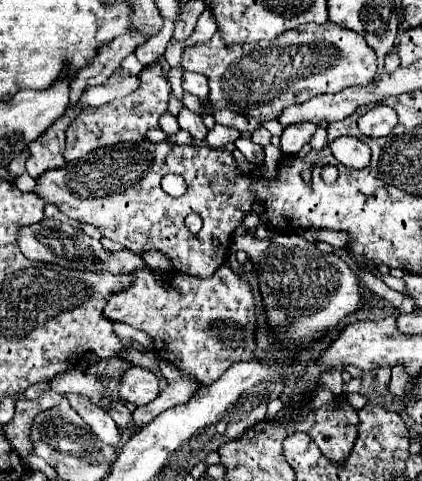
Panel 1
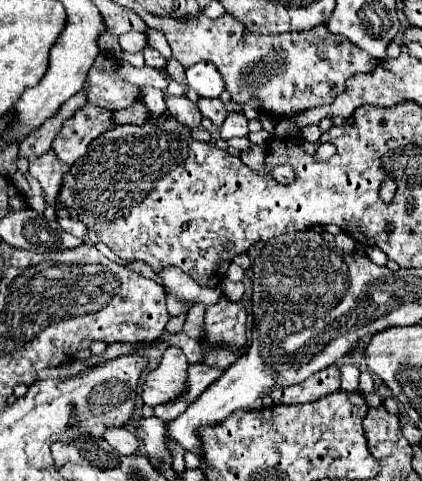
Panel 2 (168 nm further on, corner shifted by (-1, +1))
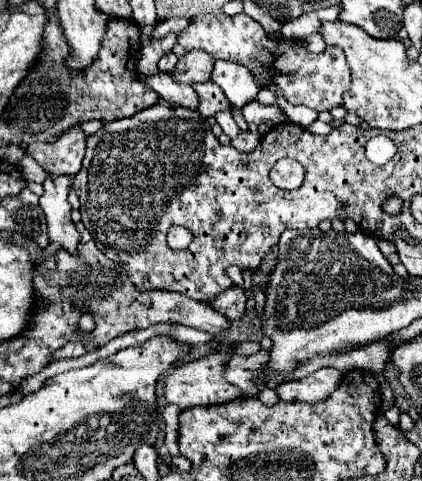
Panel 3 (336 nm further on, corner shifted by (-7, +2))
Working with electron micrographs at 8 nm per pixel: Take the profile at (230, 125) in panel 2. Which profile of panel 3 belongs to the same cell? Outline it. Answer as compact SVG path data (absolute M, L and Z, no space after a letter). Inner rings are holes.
M250 101L248 105L244 105L242 109L242 115L246 119L246 123L272 123L272 125L278 125L284 121L284 111L278 107L278 105L264 105L264 103L258 103L258 101Z

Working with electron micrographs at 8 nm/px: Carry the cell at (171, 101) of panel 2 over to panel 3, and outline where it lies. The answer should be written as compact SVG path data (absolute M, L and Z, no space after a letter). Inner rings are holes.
M158 71L154 75L144 77L144 81L148 83L150 89L154 89L168 103L184 105L188 109L196 109L198 107L198 97L196 97L194 89L190 85L184 85L180 81L174 81L174 77L168 75L168 73Z

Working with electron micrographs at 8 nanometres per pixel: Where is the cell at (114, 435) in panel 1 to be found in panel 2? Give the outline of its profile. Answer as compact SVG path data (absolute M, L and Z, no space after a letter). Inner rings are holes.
M106 428L104 440L124 456L134 454L138 448L138 438L132 432L128 432L126 428Z

